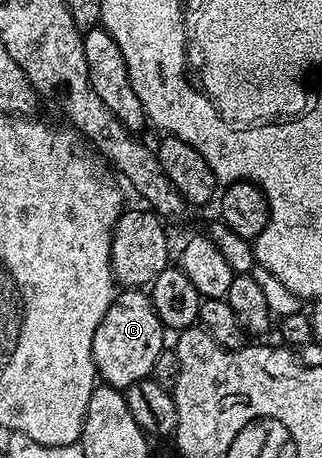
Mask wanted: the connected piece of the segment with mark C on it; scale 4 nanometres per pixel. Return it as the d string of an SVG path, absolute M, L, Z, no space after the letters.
M122 288L107 307L107 315L95 327L93 362L98 378L114 389L126 390L131 383L144 381L152 374L155 359L167 348L167 330L162 325L148 292Z

